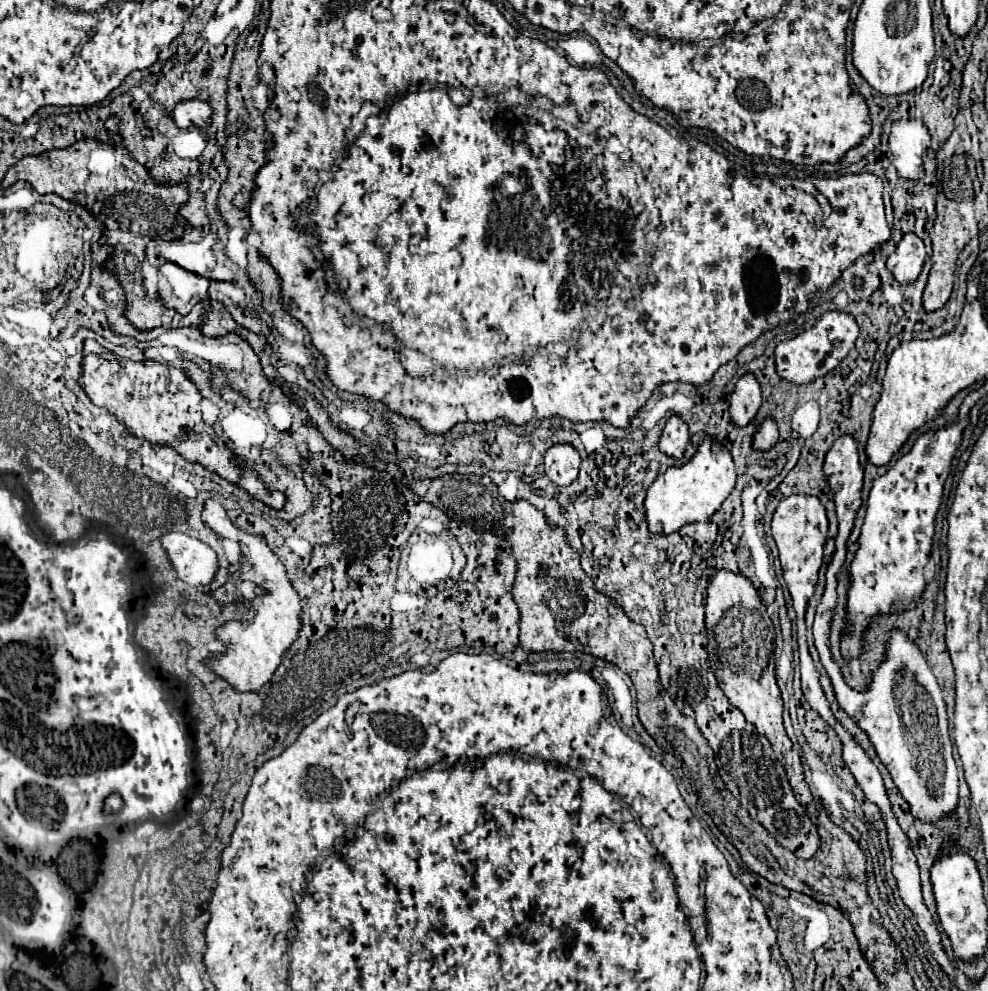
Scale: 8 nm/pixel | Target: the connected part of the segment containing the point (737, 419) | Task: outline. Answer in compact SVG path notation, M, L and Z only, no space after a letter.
M747 373L737 381L735 391L731 393L729 407L731 423L735 423L737 427L745 427L749 421L755 419L759 407L761 407L761 387L757 379L751 373Z

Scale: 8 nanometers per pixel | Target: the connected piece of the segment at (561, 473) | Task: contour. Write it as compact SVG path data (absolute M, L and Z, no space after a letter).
M553 445L545 453L545 473L555 485L569 485L577 479L579 453L571 445Z

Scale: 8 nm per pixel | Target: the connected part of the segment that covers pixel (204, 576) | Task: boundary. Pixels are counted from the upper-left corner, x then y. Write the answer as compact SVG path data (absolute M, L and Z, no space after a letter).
M165 531L159 543L181 581L189 585L207 585L213 581L217 555L209 545L177 531Z

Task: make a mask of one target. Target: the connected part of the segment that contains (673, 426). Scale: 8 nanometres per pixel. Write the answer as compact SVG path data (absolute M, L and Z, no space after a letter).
M677 415L669 417L669 421L667 421L665 429L663 429L663 435L659 439L659 449L669 457L681 459L687 445L689 445L687 423Z

